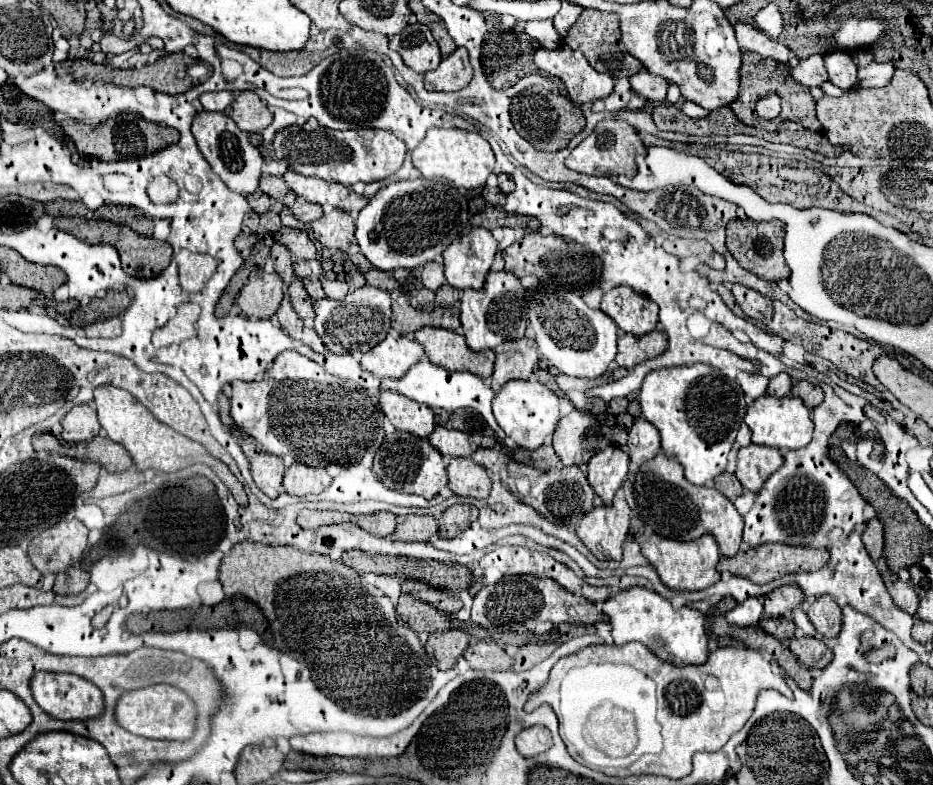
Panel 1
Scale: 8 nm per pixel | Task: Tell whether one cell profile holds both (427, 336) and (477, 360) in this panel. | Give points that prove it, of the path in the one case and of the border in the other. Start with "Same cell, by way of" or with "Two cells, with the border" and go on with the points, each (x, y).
Same cell, by way of (453, 352)

